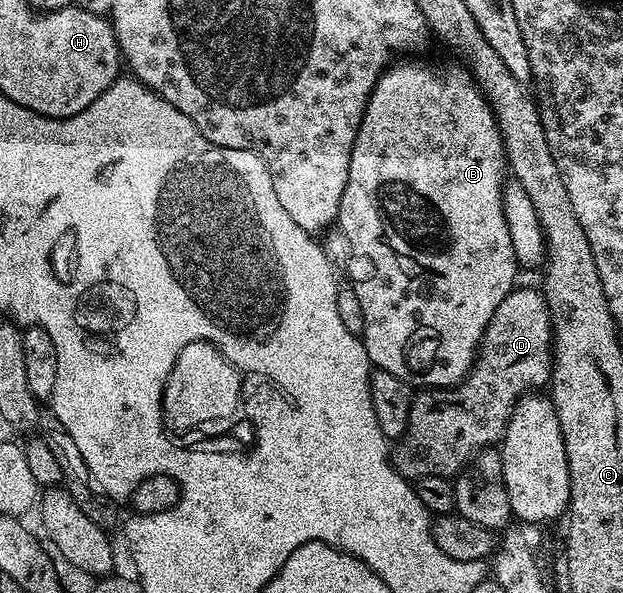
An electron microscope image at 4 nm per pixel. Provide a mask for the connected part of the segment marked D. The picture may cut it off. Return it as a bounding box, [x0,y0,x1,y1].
[392,285,552,480]

